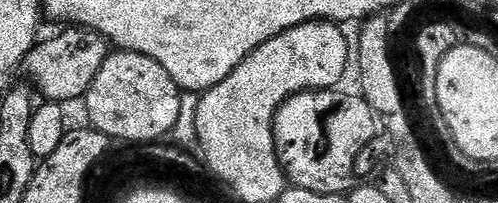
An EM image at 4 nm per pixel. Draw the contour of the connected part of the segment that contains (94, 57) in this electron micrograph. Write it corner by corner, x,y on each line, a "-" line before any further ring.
64,28
57,38
49,42
37,41
32,51
25,56
22,70
32,77
31,85
38,91
39,97
50,102
69,104
83,99
88,93
90,84
94,84
94,76
98,76
98,68
107,60
110,43
96,30
87,28

